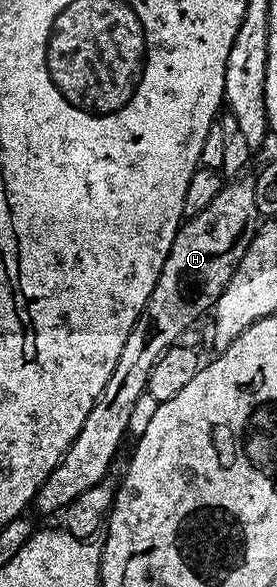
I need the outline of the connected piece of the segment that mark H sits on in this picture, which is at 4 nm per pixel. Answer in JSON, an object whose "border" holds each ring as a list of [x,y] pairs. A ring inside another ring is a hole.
{"border":[[[250,174],[231,179],[205,210],[189,217],[179,228],[172,250],[168,250],[168,258],[160,270],[160,278],[156,278],[156,286],[146,303],[146,311],[132,326],[128,339],[124,341],[124,350],[120,350],[120,358],[116,358],[112,378],[108,378],[104,390],[100,390],[100,398],[96,398],[92,410],[88,410],[80,434],[76,434],[62,461],[34,495],[32,504],[35,509],[61,513],[76,494],[84,494],[84,490],[107,479],[109,472],[106,471],[122,439],[128,436],[132,410],[140,397],[147,393],[152,368],[170,347],[183,339],[181,336],[205,312],[207,315],[213,309],[259,229],[254,179]]]}

